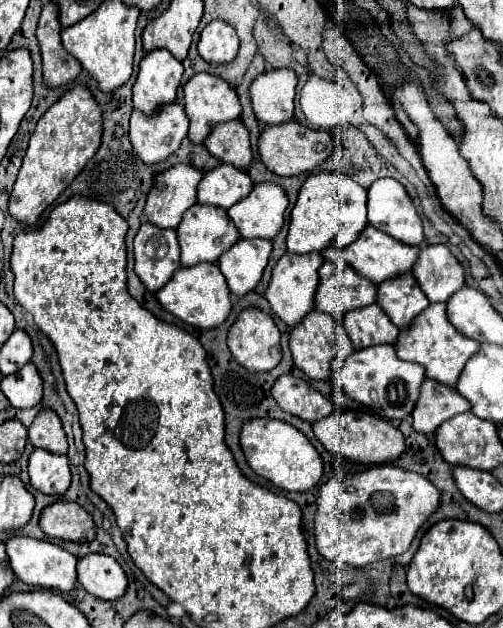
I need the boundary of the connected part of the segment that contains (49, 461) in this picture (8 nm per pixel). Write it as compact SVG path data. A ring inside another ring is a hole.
M35 448L29 456L29 476L33 488L49 496L61 496L71 484L67 456Z

